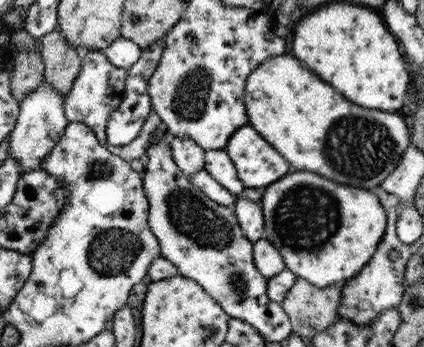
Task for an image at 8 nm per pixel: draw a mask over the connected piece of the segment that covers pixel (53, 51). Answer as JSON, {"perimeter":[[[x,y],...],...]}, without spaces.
{"perimeter":[[[58,28],[40,39],[40,53],[45,64],[43,80],[66,98],[82,70],[78,49],[65,39]]]}

